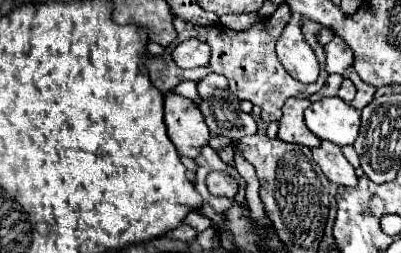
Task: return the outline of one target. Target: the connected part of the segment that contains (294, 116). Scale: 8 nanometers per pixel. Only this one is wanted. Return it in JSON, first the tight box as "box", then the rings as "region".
{"box":[278,97,320,147],"region":[[[290,97],[284,103],[280,129],[278,129],[278,137],[282,141],[306,145],[306,147],[320,145],[320,139],[304,123],[304,109],[310,107],[310,103],[312,103],[310,99],[298,99],[298,97]]]}

